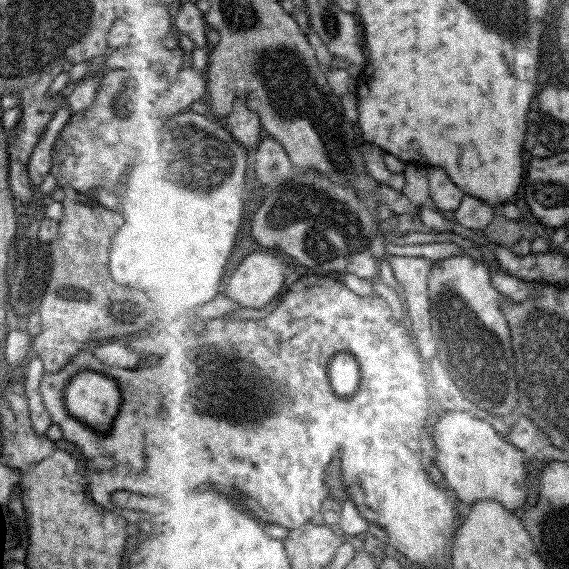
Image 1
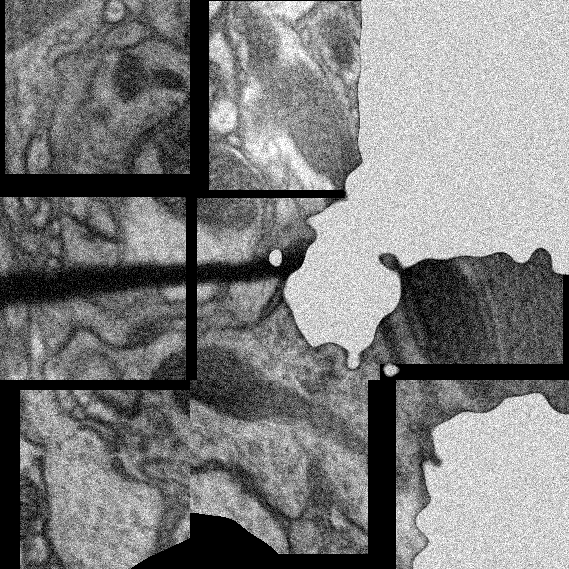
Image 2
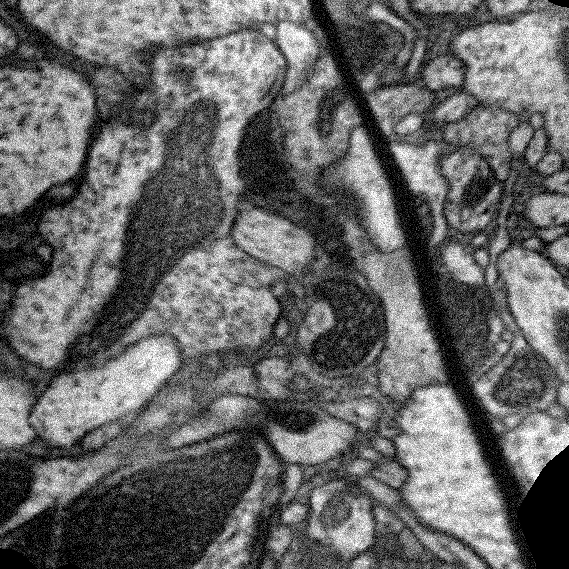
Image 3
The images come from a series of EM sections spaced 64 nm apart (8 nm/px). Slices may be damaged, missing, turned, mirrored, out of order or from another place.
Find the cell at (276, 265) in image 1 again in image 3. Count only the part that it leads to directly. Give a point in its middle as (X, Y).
(270, 240)

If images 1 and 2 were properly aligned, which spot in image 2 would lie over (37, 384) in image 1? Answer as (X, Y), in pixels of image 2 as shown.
(40, 363)

